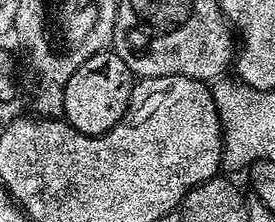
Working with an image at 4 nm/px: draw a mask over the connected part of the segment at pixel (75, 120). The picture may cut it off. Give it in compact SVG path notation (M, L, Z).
M101 51L90 55L90 59L86 59L86 63L82 63L74 75L70 75L70 83L66 83L63 120L80 133L109 133L122 119L130 103L133 84L134 74L116 52Z

